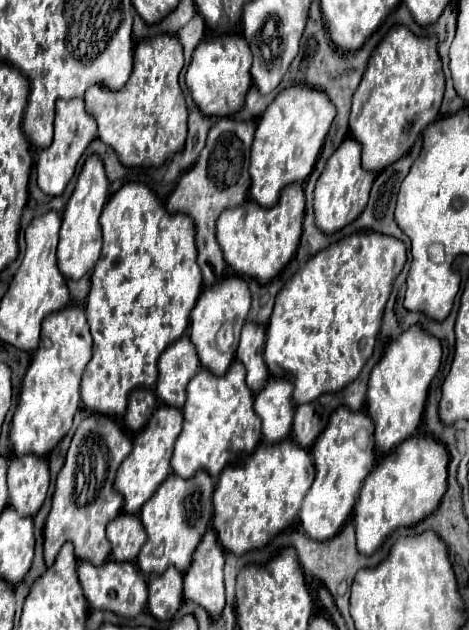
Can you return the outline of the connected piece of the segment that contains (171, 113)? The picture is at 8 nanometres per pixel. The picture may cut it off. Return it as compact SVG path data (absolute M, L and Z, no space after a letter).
M163 33L153 39L143 39L135 49L135 67L131 79L121 91L109 91L103 85L93 85L85 93L85 107L99 125L99 139L113 147L125 167L159 167L169 155L177 153L185 145L187 137L187 107L179 87L179 71L183 67L183 49L175 35Z

